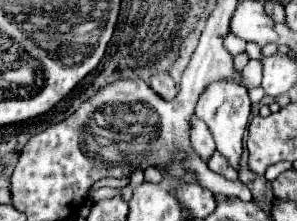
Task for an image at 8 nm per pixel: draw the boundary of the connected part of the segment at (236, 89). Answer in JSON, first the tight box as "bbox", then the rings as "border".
{"bbox":[196,82,250,170],"border":[[[218,82],[208,86],[208,90],[200,96],[198,106],[196,106],[196,116],[202,118],[206,122],[206,126],[210,128],[214,142],[216,142],[216,150],[230,162],[230,166],[234,170],[240,170],[240,158],[242,158],[242,136],[244,130],[248,126],[248,118],[250,118],[250,98],[248,98],[248,90],[240,84],[234,82]]]}

